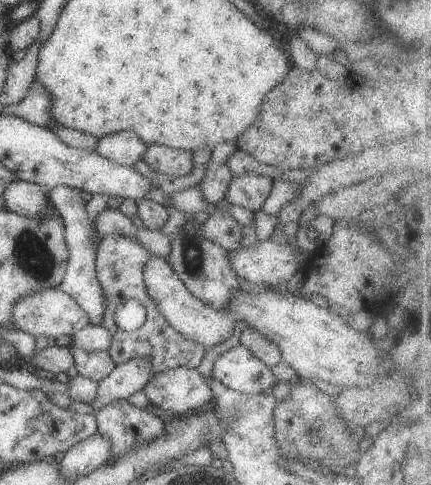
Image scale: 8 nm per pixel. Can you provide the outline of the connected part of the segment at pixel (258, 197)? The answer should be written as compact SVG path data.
M255 173L237 176L229 181L226 200L256 213L262 208L273 188L274 179Z

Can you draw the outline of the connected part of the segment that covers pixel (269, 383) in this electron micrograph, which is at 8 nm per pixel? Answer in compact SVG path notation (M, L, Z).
M242 344L218 356L212 376L224 387L245 394L269 392L277 383L271 368Z

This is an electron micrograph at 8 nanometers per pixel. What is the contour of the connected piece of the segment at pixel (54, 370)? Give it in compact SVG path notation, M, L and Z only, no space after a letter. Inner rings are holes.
M47 347L37 352L30 367L43 375L55 377L60 373L68 373L75 367L74 356L69 348Z

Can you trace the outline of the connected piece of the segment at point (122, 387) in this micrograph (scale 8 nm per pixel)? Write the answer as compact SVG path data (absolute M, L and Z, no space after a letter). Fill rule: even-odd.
M141 357L118 364L103 380L97 382L96 397L91 403L94 412L108 404L127 400L148 385L152 378L151 365Z

